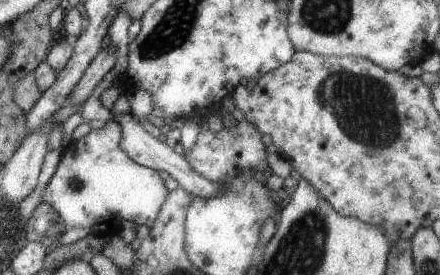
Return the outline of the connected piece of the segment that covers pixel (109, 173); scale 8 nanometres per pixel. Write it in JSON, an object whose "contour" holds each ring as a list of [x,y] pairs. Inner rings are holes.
{"contour":[[[113,119],[104,127],[90,131],[86,137],[72,140],[63,149],[59,168],[42,196],[42,202],[52,205],[64,223],[61,244],[72,245],[84,239],[94,231],[94,225],[102,225],[110,215],[116,217],[118,225],[120,221],[130,221],[148,229],[154,225],[169,197],[168,191],[158,171],[136,165],[130,158],[121,146],[120,123]]]}

